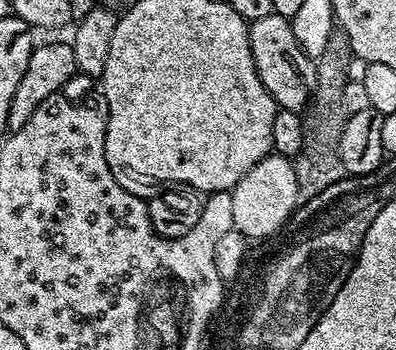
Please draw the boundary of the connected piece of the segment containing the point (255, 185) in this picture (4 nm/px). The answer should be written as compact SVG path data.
M268 153L253 169L241 176L230 192L233 201L234 230L246 235L248 240L266 240L268 237L282 232L288 219L296 211L300 177L295 176L295 167L290 158L278 153Z

